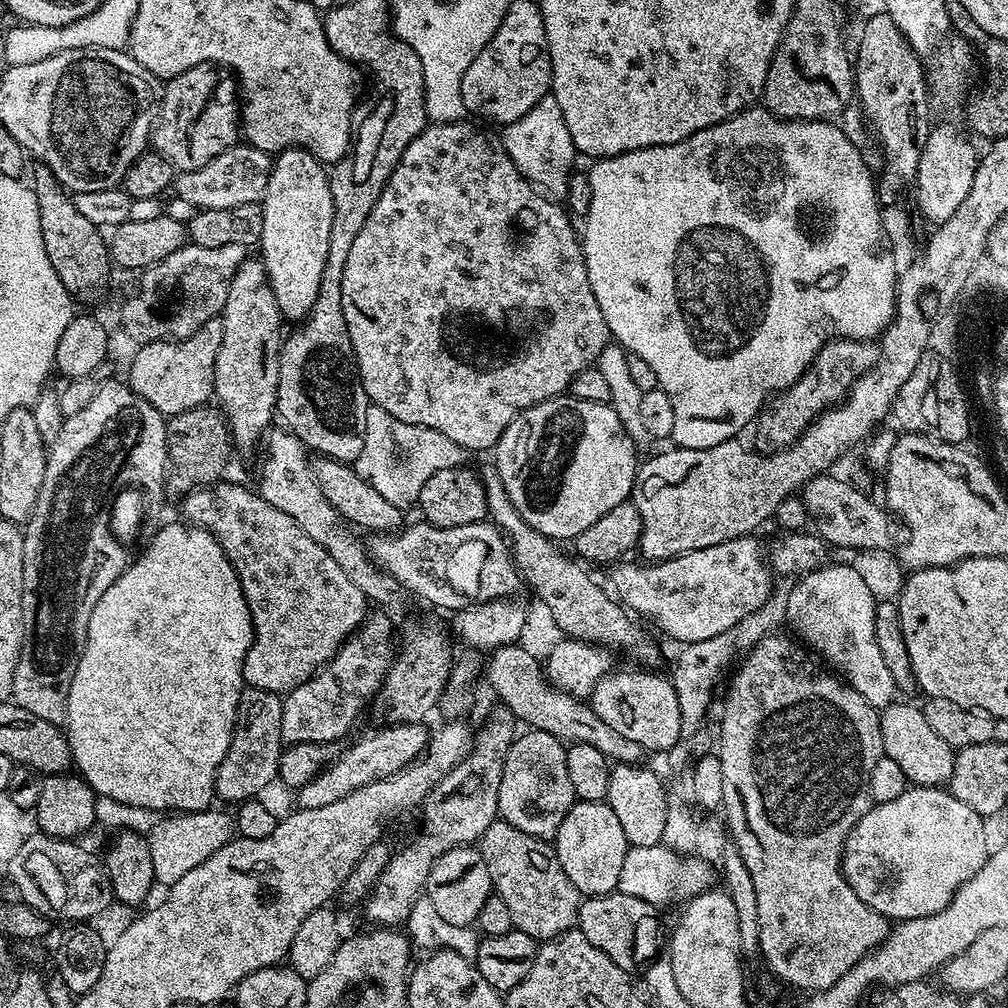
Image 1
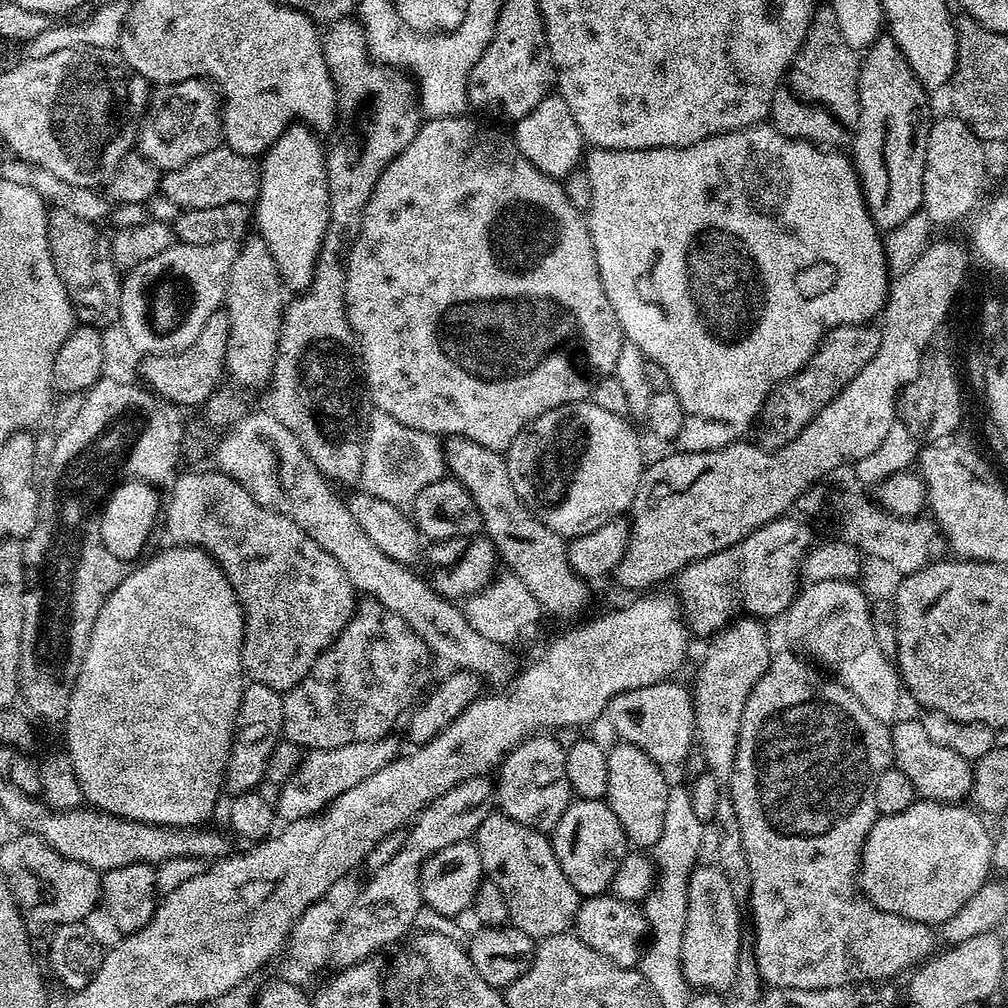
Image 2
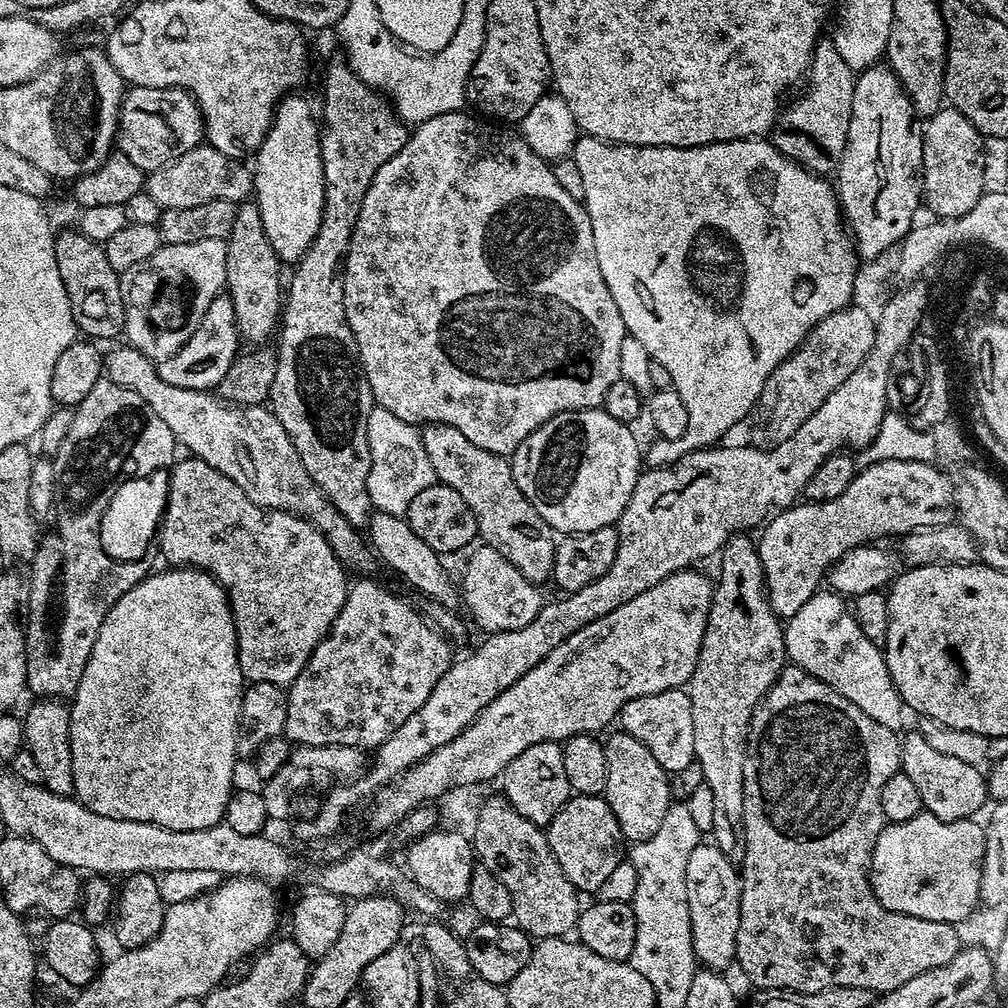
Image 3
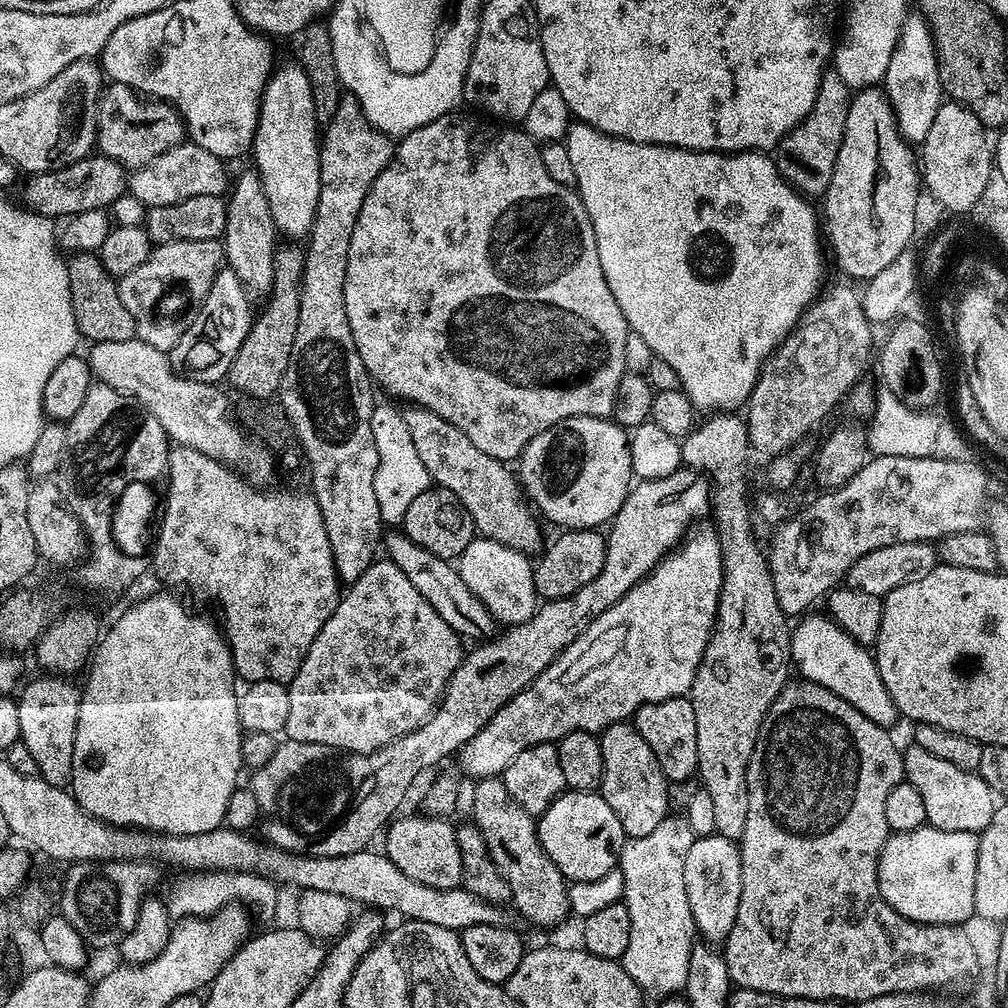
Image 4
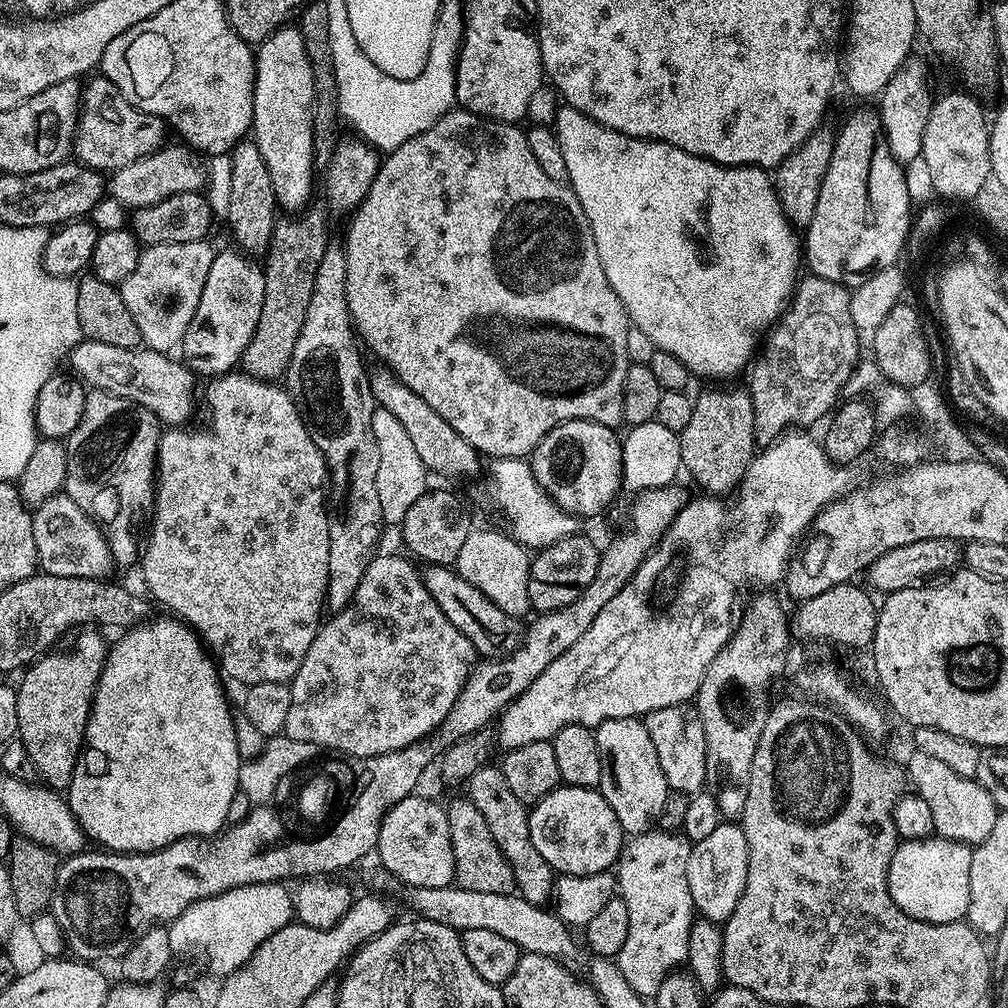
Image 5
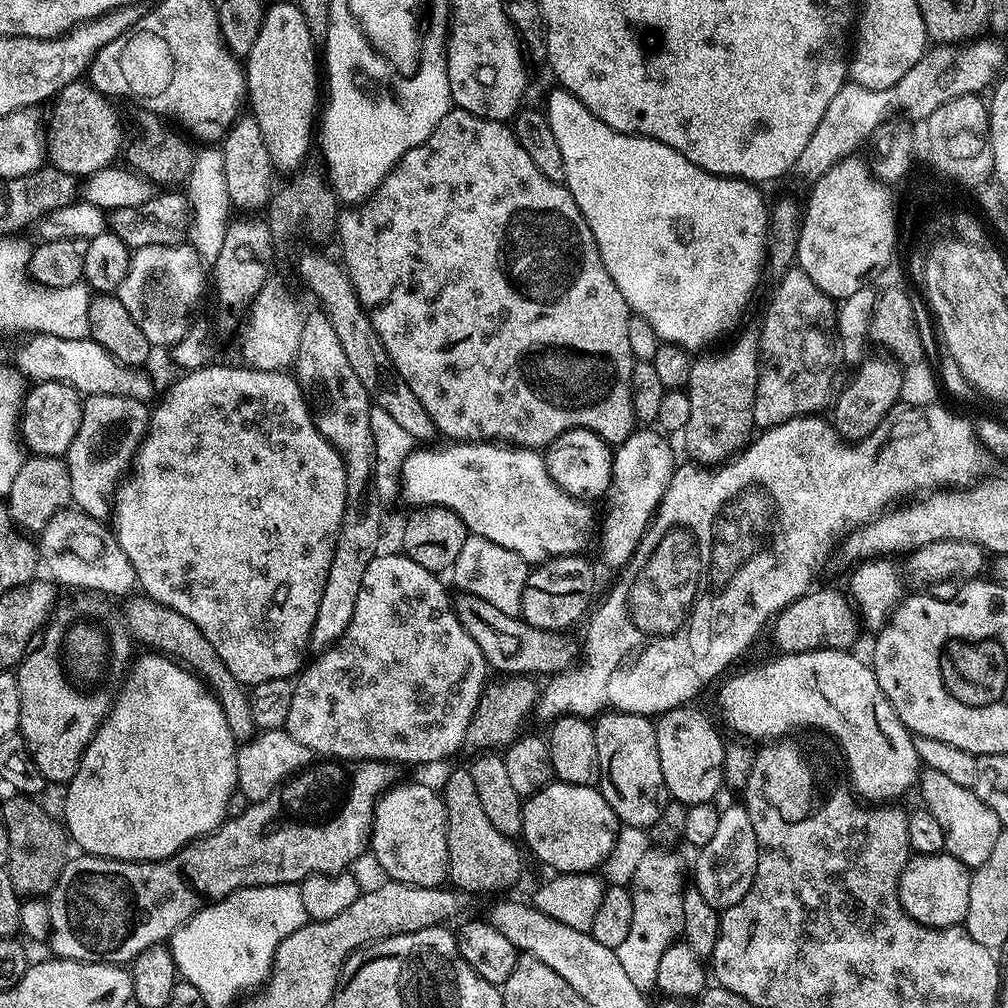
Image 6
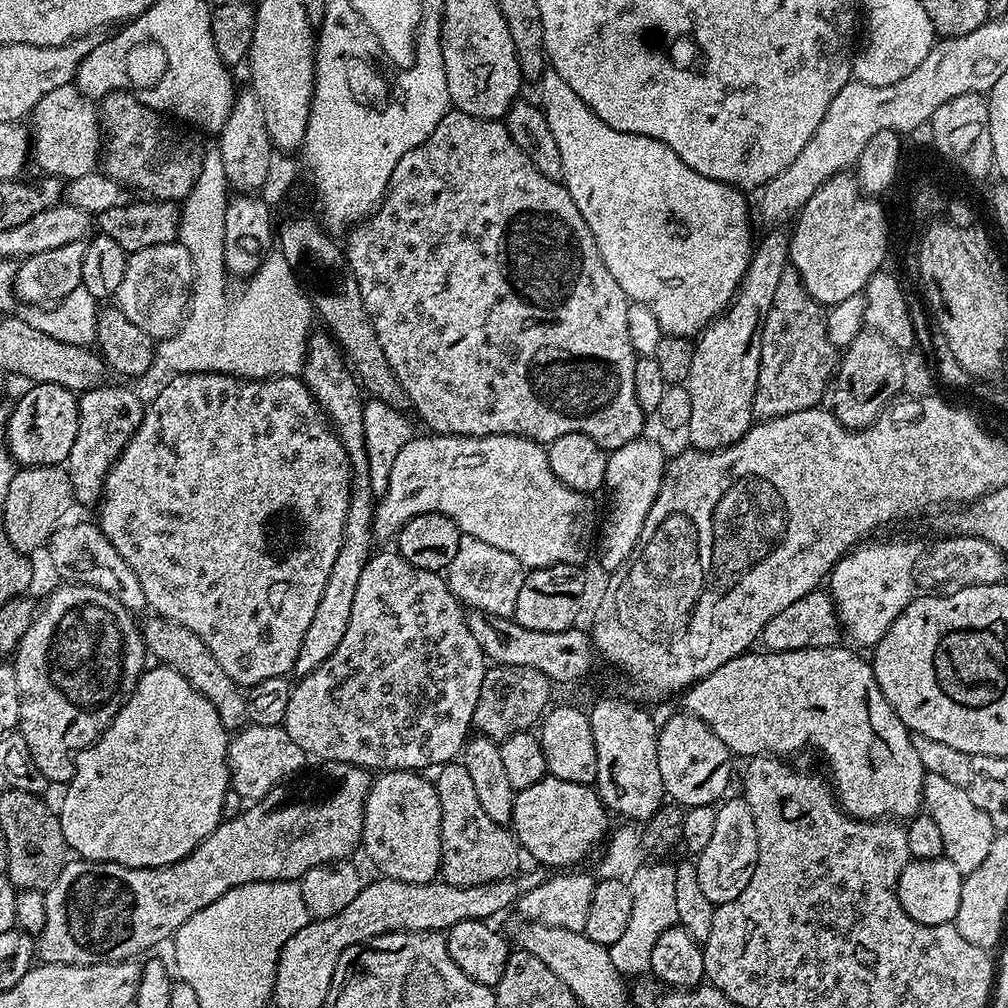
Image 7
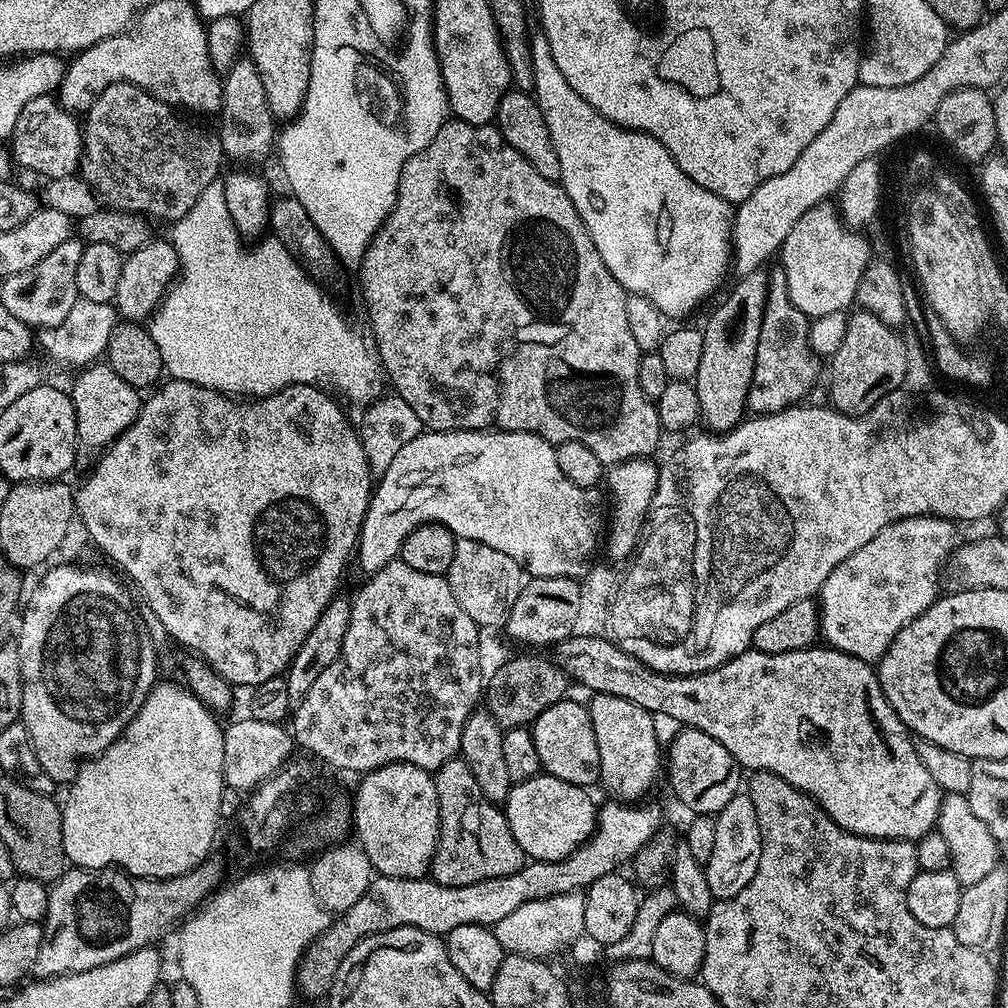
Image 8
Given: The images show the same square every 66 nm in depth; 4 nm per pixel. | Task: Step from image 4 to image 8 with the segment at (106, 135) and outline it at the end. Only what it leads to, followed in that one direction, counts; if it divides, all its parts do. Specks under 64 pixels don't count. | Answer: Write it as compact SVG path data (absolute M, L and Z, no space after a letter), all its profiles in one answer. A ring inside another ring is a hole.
M51 95L30 98L26 106L22 106L22 114L18 114L18 122L12 127L10 137L10 155L17 165L20 164L28 172L37 172L45 176L45 181L76 176L80 167L82 151L82 124L73 113L65 112Z

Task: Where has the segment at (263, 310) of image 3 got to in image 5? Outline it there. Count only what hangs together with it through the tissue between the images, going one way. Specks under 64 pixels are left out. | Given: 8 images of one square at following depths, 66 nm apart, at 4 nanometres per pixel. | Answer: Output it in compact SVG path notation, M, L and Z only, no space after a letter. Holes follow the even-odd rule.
M245 138L241 140L232 149L230 155L232 157L232 173L230 174L230 202L228 203L228 211L226 213L228 228L232 231L233 238L237 240L235 243L245 253L263 253L268 247L268 240L272 236L272 228L278 219L278 205L276 203L276 195L274 194L274 182L270 182L270 170L266 170L266 162L262 159L258 146L251 139Z

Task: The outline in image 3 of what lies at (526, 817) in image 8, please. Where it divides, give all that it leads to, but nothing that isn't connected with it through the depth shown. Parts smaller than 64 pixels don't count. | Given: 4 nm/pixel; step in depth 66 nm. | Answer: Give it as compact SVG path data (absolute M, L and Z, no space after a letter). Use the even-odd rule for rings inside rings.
M573 795L547 825L546 835L554 858L558 858L558 866L562 866L562 874L566 874L569 882L581 893L599 893L602 882L610 878L614 866L622 863L620 827L603 795Z

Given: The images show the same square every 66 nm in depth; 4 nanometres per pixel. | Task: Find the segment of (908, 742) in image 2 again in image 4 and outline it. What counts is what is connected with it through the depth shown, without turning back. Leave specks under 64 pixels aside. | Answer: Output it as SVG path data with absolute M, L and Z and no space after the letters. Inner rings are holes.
M915 742L909 743L909 748L903 749L904 753L904 775L907 783L922 794L922 803L926 805L926 818L931 827L947 832L975 832L977 834L984 831L986 826L990 826L990 818L994 818L998 807L998 793L983 778L979 771L971 772L962 770L962 766L954 766L954 762L946 762L936 755L930 754L930 750L922 750Z

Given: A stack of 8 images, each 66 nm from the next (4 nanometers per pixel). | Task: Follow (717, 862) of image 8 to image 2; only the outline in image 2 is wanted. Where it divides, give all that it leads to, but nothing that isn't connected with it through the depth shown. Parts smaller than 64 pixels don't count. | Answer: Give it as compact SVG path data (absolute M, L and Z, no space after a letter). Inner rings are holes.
M697 866L689 874L688 909L686 910L685 933L682 937L681 970L690 989L724 994L731 989L738 970L742 906L734 898L734 890L730 890L730 882L726 882L726 874L722 874L718 866L711 867Z

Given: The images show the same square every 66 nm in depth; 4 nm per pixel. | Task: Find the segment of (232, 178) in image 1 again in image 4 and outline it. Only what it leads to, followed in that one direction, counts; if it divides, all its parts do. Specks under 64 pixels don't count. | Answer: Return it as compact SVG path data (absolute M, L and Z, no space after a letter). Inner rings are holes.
M185 140L159 155L154 162L135 169L129 175L129 193L138 198L146 208L170 206L196 196L222 196L230 186L230 176L224 162L196 143Z

